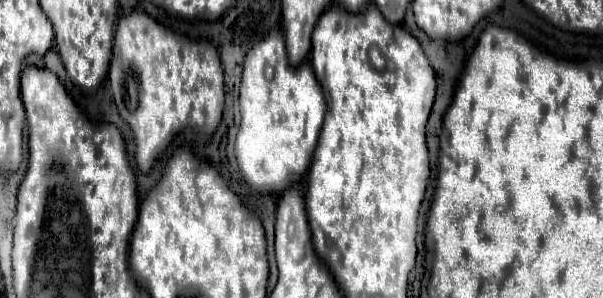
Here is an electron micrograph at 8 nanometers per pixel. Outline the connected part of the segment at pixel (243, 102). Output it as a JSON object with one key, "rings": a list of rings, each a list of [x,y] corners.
{"rings":[[[280,27],[270,29],[250,53],[244,57],[244,73],[240,85],[240,131],[236,137],[236,161],[244,181],[258,191],[284,191],[294,181],[300,181],[306,173],[314,145],[318,143],[318,133],[322,131],[322,117],[326,115],[326,97],[322,97],[322,85],[314,81],[314,71],[310,63],[304,61],[298,67],[292,67],[286,53],[286,39]]]}

